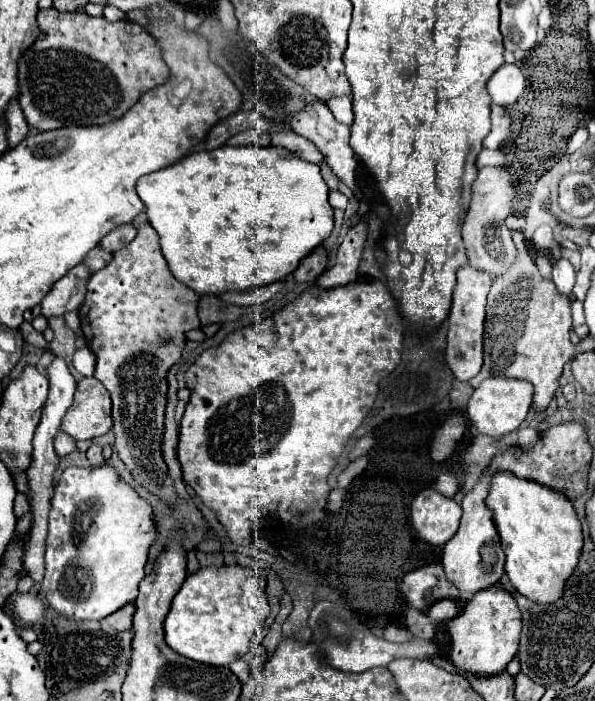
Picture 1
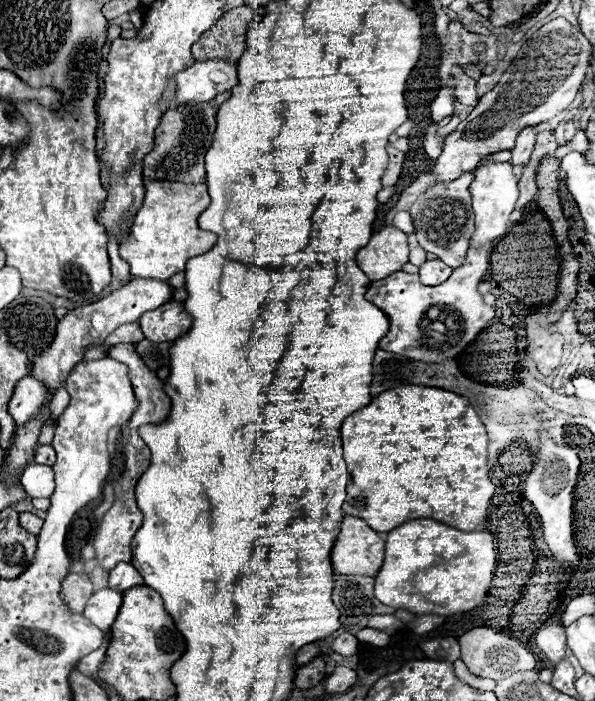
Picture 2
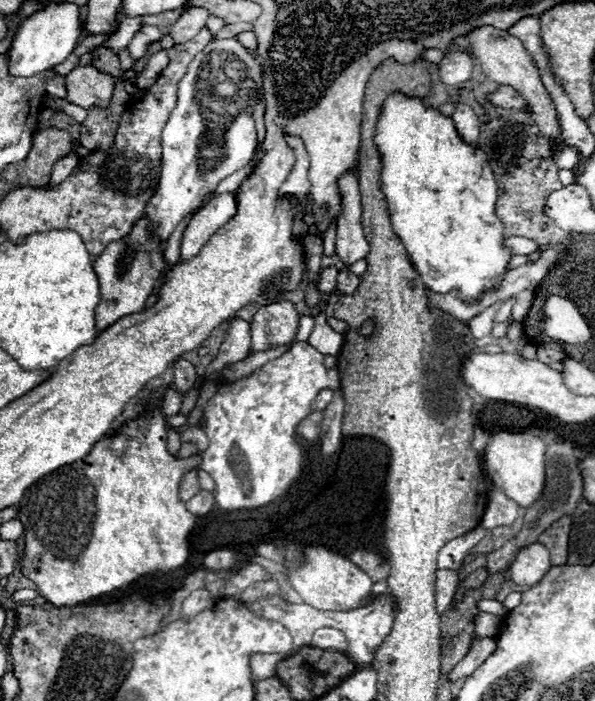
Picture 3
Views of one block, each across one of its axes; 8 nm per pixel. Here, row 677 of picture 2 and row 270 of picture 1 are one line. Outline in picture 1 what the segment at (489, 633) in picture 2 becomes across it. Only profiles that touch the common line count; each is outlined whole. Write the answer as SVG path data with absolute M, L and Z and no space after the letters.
M480 168L478 178L472 184L472 200L468 214L462 224L462 238L466 246L468 264L476 270L484 270L496 280L504 274L518 258L518 248L512 242L510 230L504 224L504 218L512 212L516 200L516 190L510 182L510 174L504 168Z

